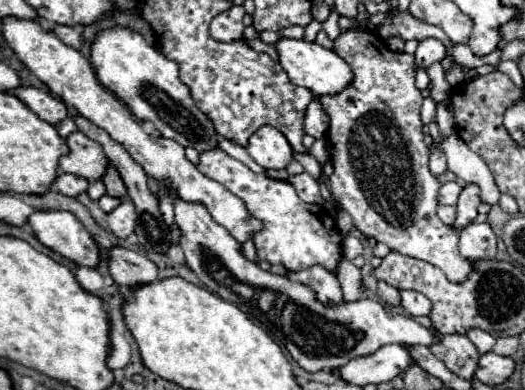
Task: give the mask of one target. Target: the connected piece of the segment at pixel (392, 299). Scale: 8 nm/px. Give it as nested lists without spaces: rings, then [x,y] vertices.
[[[379,281],[379,285],[377,285],[377,293],[379,293],[381,301],[387,303],[387,305],[399,305],[399,303],[401,303],[401,299],[399,299],[399,291],[397,291],[395,287],[387,285],[385,281]]]

